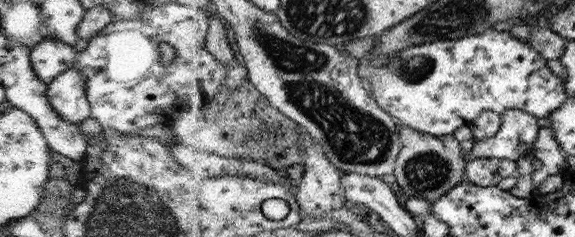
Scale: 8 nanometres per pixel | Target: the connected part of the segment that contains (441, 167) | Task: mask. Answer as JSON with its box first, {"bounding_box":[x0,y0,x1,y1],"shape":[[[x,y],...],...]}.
{"bounding_box":[395,124,466,204],"shape":[[[399,124],[403,149],[398,157],[395,176],[400,193],[408,198],[428,198],[430,203],[435,204],[450,189],[462,183],[466,161],[462,157],[464,151],[460,147],[460,142],[452,134],[435,136],[406,124]]]}

